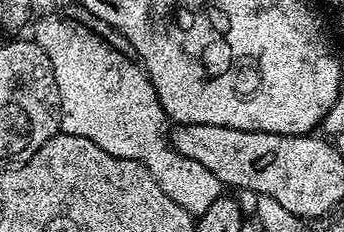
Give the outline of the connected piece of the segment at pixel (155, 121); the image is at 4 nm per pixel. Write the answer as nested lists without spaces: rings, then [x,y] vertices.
[[[43,17],[39,22],[37,21],[34,22],[36,25],[33,40],[45,51],[53,67],[53,79],[59,92],[60,130],[69,135],[81,135],[81,139],[89,139],[97,143],[101,151],[109,151],[109,155],[114,157],[133,159],[153,174],[171,173],[171,181],[160,180],[161,191],[165,191],[165,195],[169,195],[173,203],[181,203],[181,207],[185,207],[185,211],[193,215],[209,211],[213,199],[220,197],[215,194],[215,182],[218,179],[199,163],[190,165],[190,160],[185,155],[171,148],[169,125],[165,120],[161,103],[157,99],[157,91],[153,91],[151,80],[147,78],[142,68],[126,52],[118,53],[109,42],[102,41],[93,30],[86,29],[75,21],[66,21],[63,17]]]

